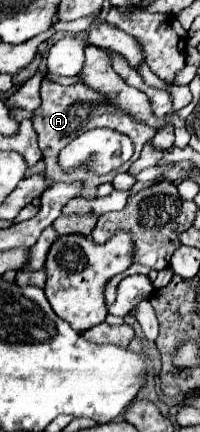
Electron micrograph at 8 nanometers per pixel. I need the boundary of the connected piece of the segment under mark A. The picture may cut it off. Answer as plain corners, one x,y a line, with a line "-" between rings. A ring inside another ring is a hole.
44,78
44,80
42,80
42,86
40,86
40,100
42,100
40,106
32,112
32,124
34,124
34,130
36,130
36,134
38,134
38,146
40,146
40,150
42,150
42,160
46,162
48,184
52,186
52,184
56,184
56,182
76,182
76,180
78,180
78,182
84,182
84,184
88,184
88,192
84,190
84,194
82,194
84,198
94,198
94,196
96,196
96,186
100,186
100,184
103,183
111,183
113,181
112,178
114,178
118,172
126,172
126,170
138,160
144,142
156,134
156,130
154,130
152,126
148,126
148,124
144,124
144,122
132,118
132,116
130,116
128,112
124,112
122,108
118,108
118,106
114,106
114,104
108,104
106,98
104,98
104,94
96,92
94,88
86,86
84,82
76,82
76,84
70,84
70,86
62,86
62,84
58,84
58,82
52,82
52,80
-
98,126
114,128
114,130
118,130
118,132
128,134
128,136
132,138
132,142
134,142
134,156
132,156
124,166
120,166
118,170
114,170
114,172
110,172
110,174
106,175
99,176
98,174
94,174
94,172
86,170
84,164
78,166
78,168
74,168
74,170
70,170
70,172
64,172
62,166
60,166
60,162
58,162
60,150
62,150
72,138
80,136
82,132
86,132
86,130
90,130
90,128
98,128

